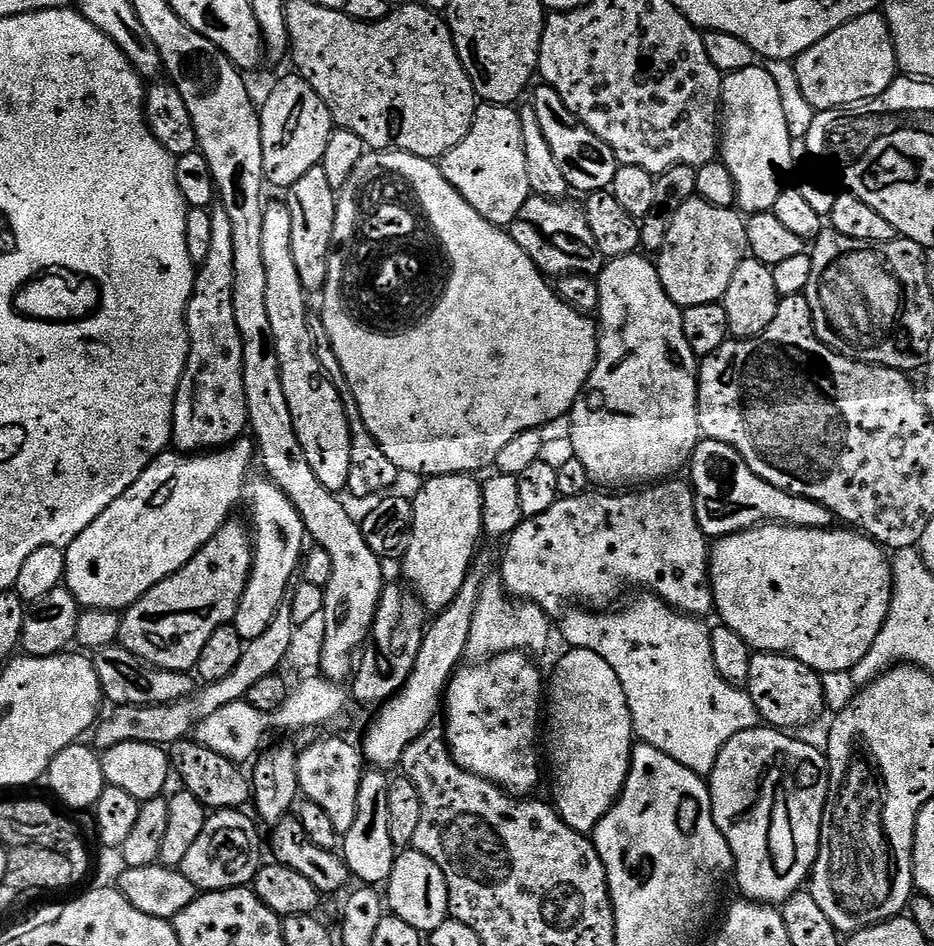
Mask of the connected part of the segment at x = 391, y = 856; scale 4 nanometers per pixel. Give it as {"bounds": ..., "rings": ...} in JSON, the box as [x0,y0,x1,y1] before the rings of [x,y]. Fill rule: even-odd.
{"bounds":[342,770,398,886],"rings":[[[384,770],[365,771],[360,789],[358,790],[358,814],[354,814],[354,826],[342,836],[342,859],[348,865],[348,871],[353,877],[360,879],[364,886],[380,886],[390,878],[392,867],[398,855],[398,849],[390,838],[390,810],[388,809],[388,785],[390,776]]]}

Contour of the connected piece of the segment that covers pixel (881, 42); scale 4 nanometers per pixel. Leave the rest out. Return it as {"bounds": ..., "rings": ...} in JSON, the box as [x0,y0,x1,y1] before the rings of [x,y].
{"bounds":[794,11,898,112],"rings":[[[874,11],[846,22],[846,26],[834,30],[834,34],[826,34],[822,42],[796,57],[794,67],[806,102],[810,102],[817,112],[877,100],[898,76],[896,44],[887,19],[879,11]]]}

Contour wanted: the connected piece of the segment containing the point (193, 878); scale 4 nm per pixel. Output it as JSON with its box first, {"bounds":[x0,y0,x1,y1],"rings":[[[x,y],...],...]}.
{"bounds":[178,810,262,892],"rings":[[[216,810],[209,815],[206,826],[202,826],[202,834],[198,834],[194,847],[187,852],[186,858],[182,858],[178,869],[186,878],[190,878],[190,882],[197,890],[221,892],[227,888],[242,888],[255,881],[256,872],[262,867],[260,844],[256,841],[258,824],[246,813],[247,811],[244,810]]]}

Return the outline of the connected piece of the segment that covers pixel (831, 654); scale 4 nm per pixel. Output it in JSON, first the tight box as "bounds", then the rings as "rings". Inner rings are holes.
{"bounds":[710,522,892,674],"rings":[[[769,522],[758,524],[755,528],[747,528],[745,532],[736,532],[732,536],[719,537],[710,548],[712,602],[715,615],[720,615],[719,623],[723,627],[734,630],[734,634],[741,636],[748,643],[749,648],[756,652],[777,652],[780,656],[789,656],[821,674],[851,673],[854,665],[866,654],[866,650],[874,646],[874,638],[878,638],[878,630],[882,630],[882,622],[886,622],[886,614],[890,610],[892,565],[889,557],[884,555],[886,555],[885,549],[875,540],[862,532],[849,530],[844,526],[833,526],[829,529],[793,528],[791,524]]]}

